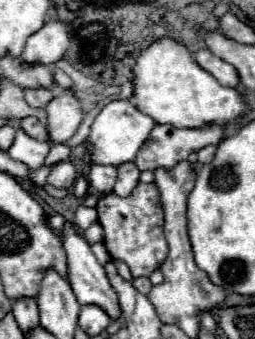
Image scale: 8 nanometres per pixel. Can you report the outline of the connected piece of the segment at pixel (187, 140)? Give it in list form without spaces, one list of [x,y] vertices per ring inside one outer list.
[[[208,124],[202,128],[184,128],[178,130],[174,126],[156,126],[154,134],[150,134],[150,142],[142,146],[138,158],[134,160],[140,170],[172,170],[178,162],[188,160],[192,152],[198,152],[210,144],[218,146],[224,138],[224,126]]]

